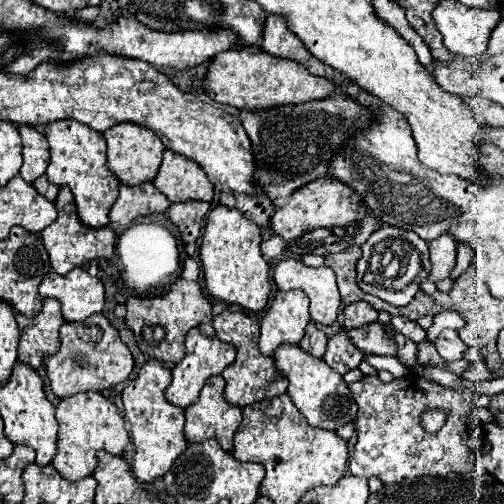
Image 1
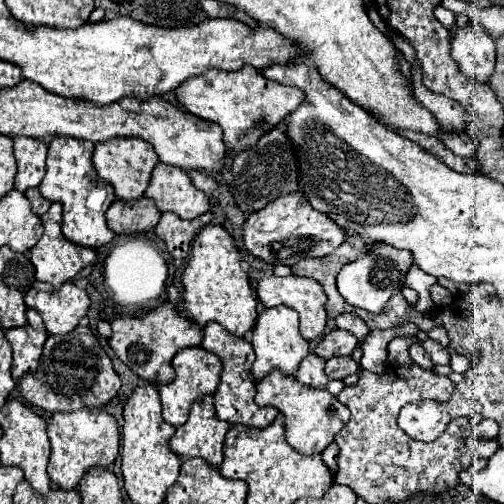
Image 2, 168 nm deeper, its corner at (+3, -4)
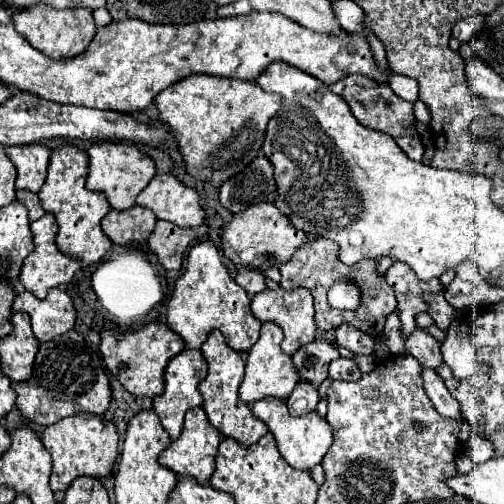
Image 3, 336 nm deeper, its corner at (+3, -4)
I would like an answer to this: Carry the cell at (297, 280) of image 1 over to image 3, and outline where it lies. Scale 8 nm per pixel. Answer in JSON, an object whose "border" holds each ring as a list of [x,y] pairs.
{"border":[[[266,289],[264,293],[258,293],[252,299],[252,315],[262,321],[262,323],[276,323],[282,331],[284,331],[284,339],[282,339],[282,351],[286,355],[294,355],[294,351],[298,351],[302,345],[312,343],[316,339],[316,323],[314,323],[314,303],[312,303],[312,295],[308,289]]]}

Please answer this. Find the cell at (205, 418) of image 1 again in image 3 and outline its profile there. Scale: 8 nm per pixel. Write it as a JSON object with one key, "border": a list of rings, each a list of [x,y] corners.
{"border":[[[194,407],[184,417],[184,429],[182,435],[170,443],[168,449],[164,449],[158,457],[158,463],[174,471],[178,477],[194,477],[200,485],[206,485],[210,475],[214,473],[214,459],[218,451],[218,443],[222,441],[222,435],[208,423],[206,413],[202,407]]]}

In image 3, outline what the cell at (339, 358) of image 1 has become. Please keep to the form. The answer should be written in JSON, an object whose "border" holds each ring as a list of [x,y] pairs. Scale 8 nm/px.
{"border":[[[336,359],[330,363],[330,377],[332,379],[342,379],[342,381],[356,381],[360,379],[360,369],[352,359]]]}

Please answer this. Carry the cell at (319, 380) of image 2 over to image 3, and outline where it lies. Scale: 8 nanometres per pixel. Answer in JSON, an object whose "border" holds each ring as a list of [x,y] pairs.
{"border":[[[298,383],[296,389],[292,391],[290,399],[286,401],[288,407],[294,405],[294,401],[298,401],[298,399],[304,399],[306,401],[306,411],[308,413],[310,411],[316,411],[316,405],[318,405],[318,389],[314,385],[310,385],[310,383]]]}

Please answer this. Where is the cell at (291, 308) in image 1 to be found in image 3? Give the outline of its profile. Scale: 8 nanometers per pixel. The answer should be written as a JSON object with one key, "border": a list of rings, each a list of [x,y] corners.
{"border":[[[262,323],[262,329],[260,329],[260,339],[256,341],[256,345],[246,353],[246,371],[244,371],[244,381],[240,385],[240,399],[250,405],[258,399],[264,399],[264,397],[276,397],[276,399],[282,399],[286,401],[288,395],[292,393],[292,389],[296,387],[296,383],[300,381],[298,379],[298,373],[296,373],[296,367],[292,365],[292,359],[288,355],[284,355],[284,351],[280,349],[280,343],[282,343],[282,331],[278,325],[274,323]]]}

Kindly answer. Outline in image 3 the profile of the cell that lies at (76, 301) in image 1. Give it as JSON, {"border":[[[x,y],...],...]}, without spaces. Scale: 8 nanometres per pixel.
{"border":[[[52,289],[44,299],[36,299],[32,293],[22,291],[16,295],[12,311],[30,315],[32,333],[40,343],[68,333],[76,321],[76,309],[64,289]]]}

